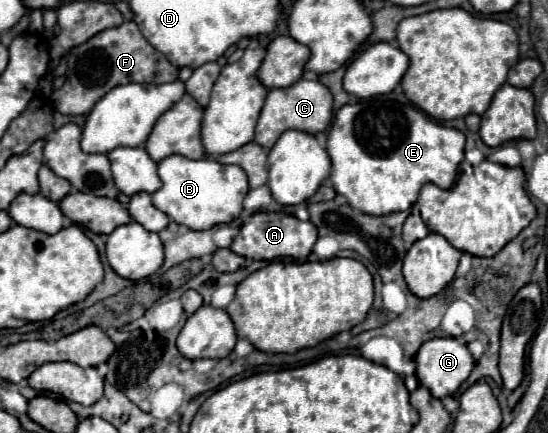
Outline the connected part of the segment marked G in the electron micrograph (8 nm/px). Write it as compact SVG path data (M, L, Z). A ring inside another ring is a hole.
M437 337L437 339L425 341L415 355L415 363L417 363L419 383L423 387L427 387L431 391L431 395L437 399L453 395L475 367L475 361L473 361L467 345L455 337Z

